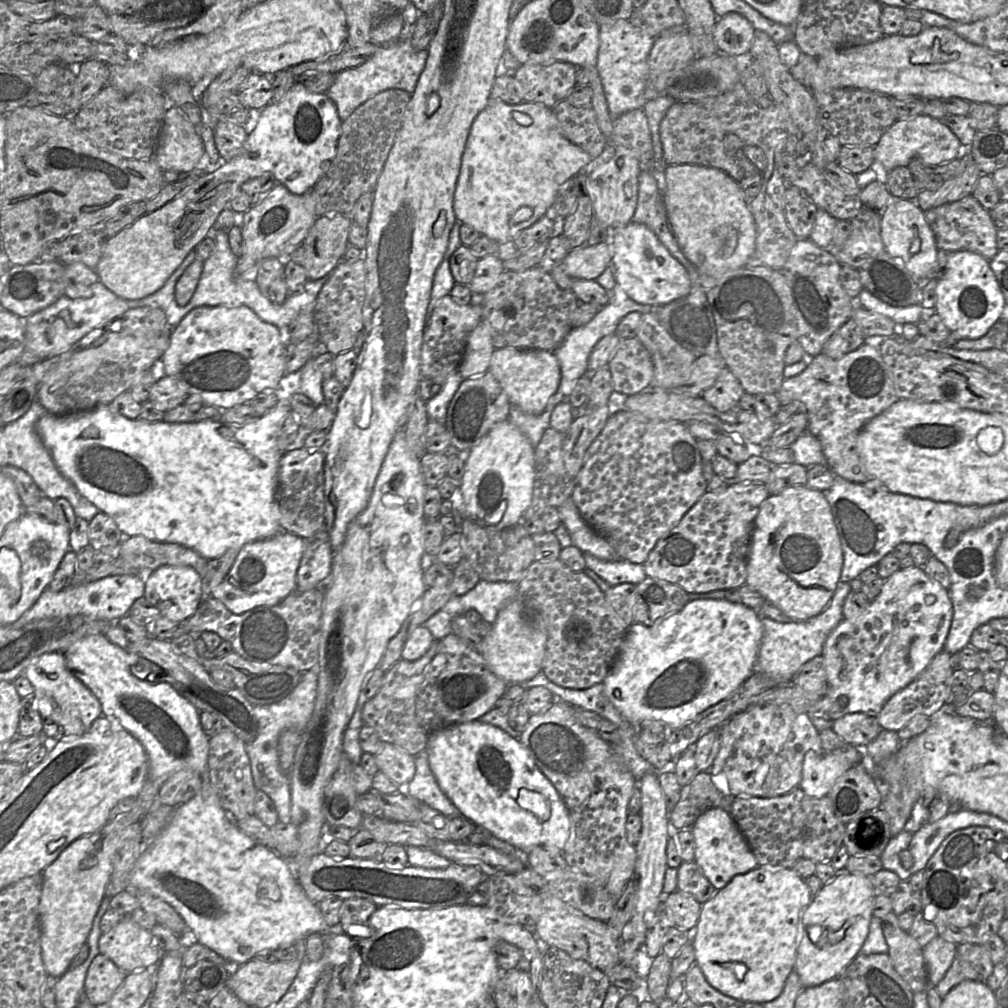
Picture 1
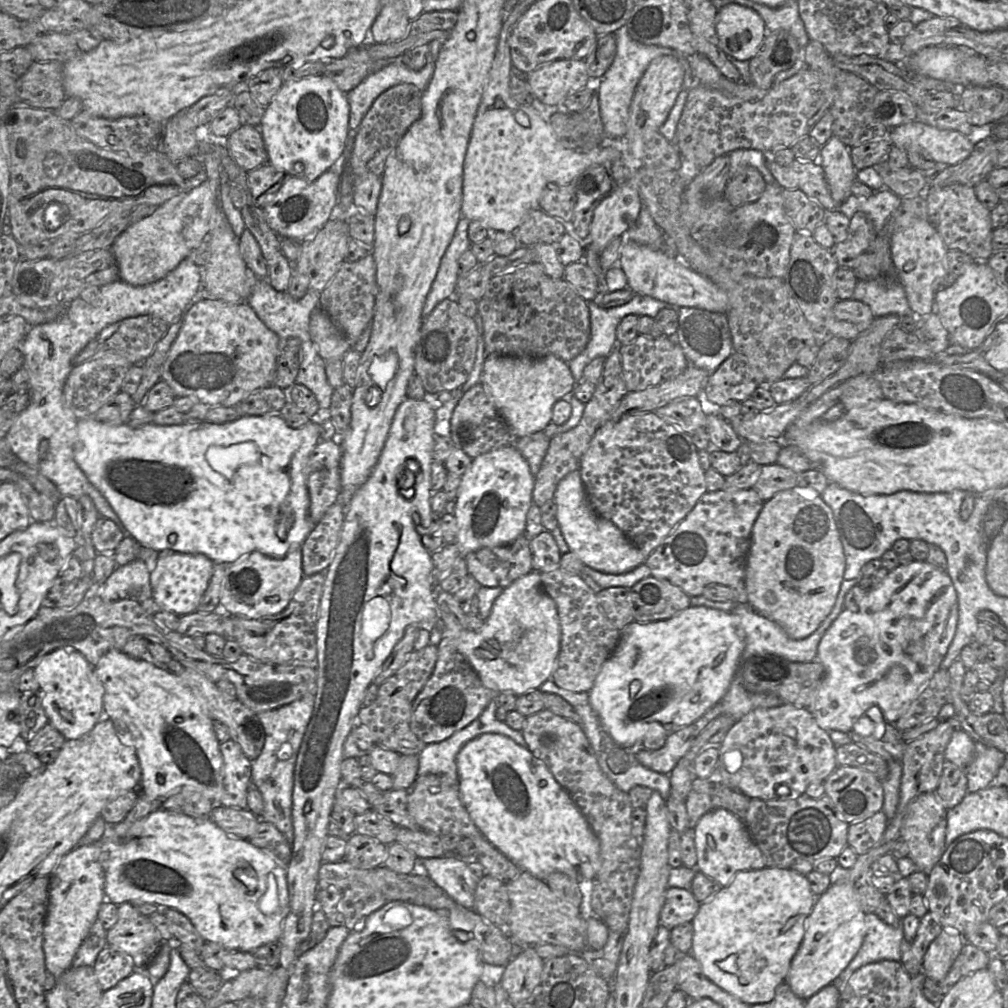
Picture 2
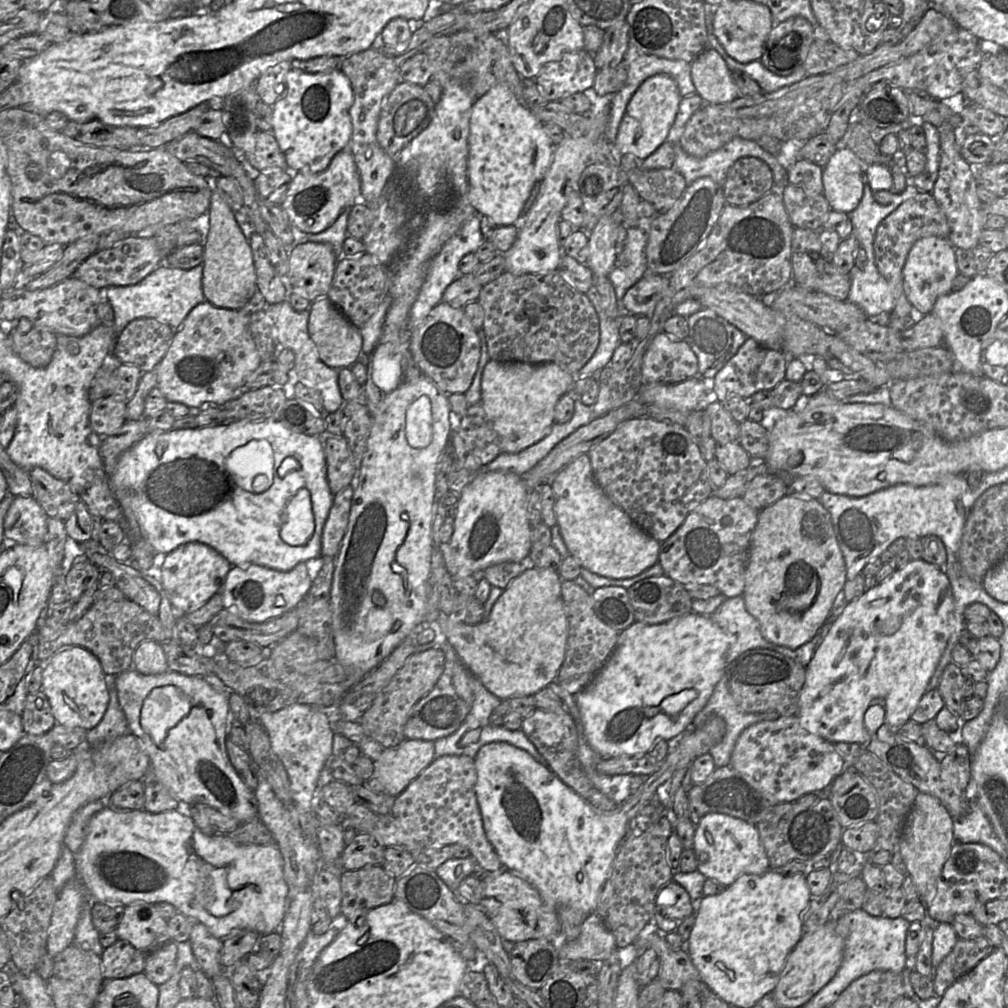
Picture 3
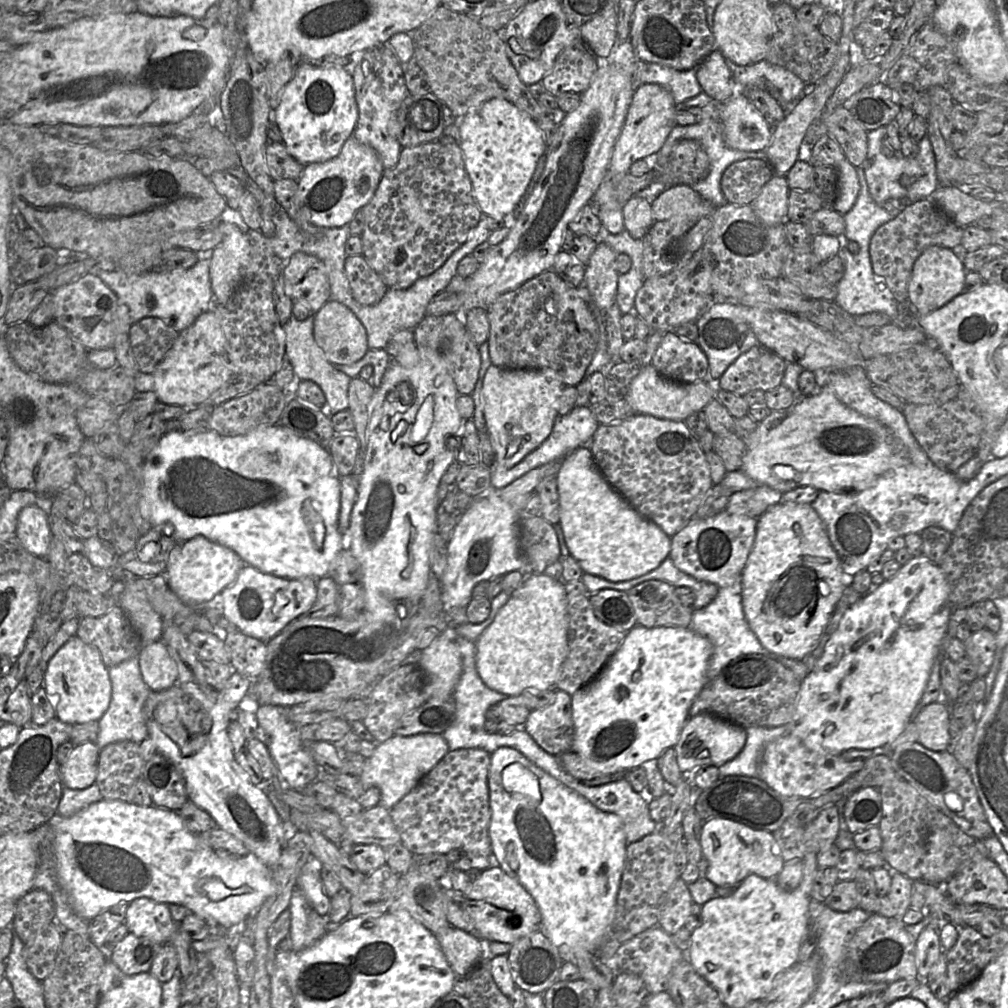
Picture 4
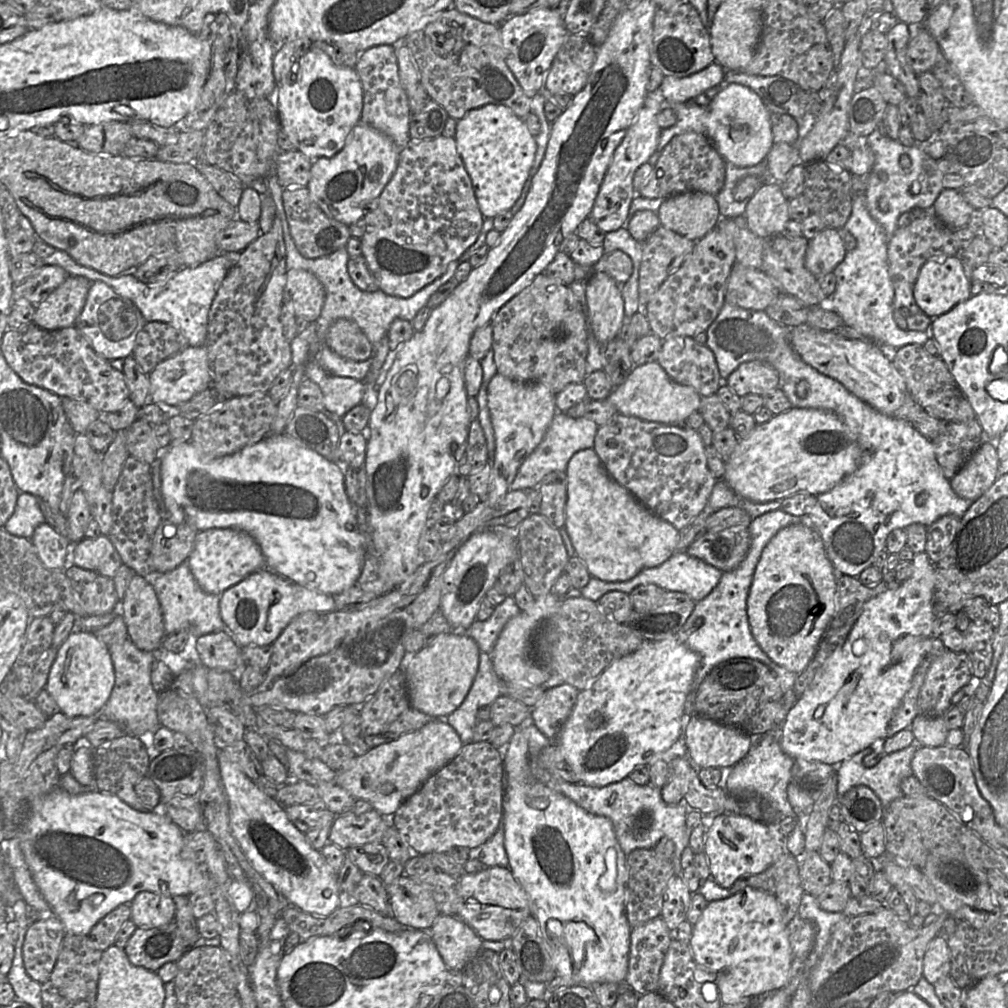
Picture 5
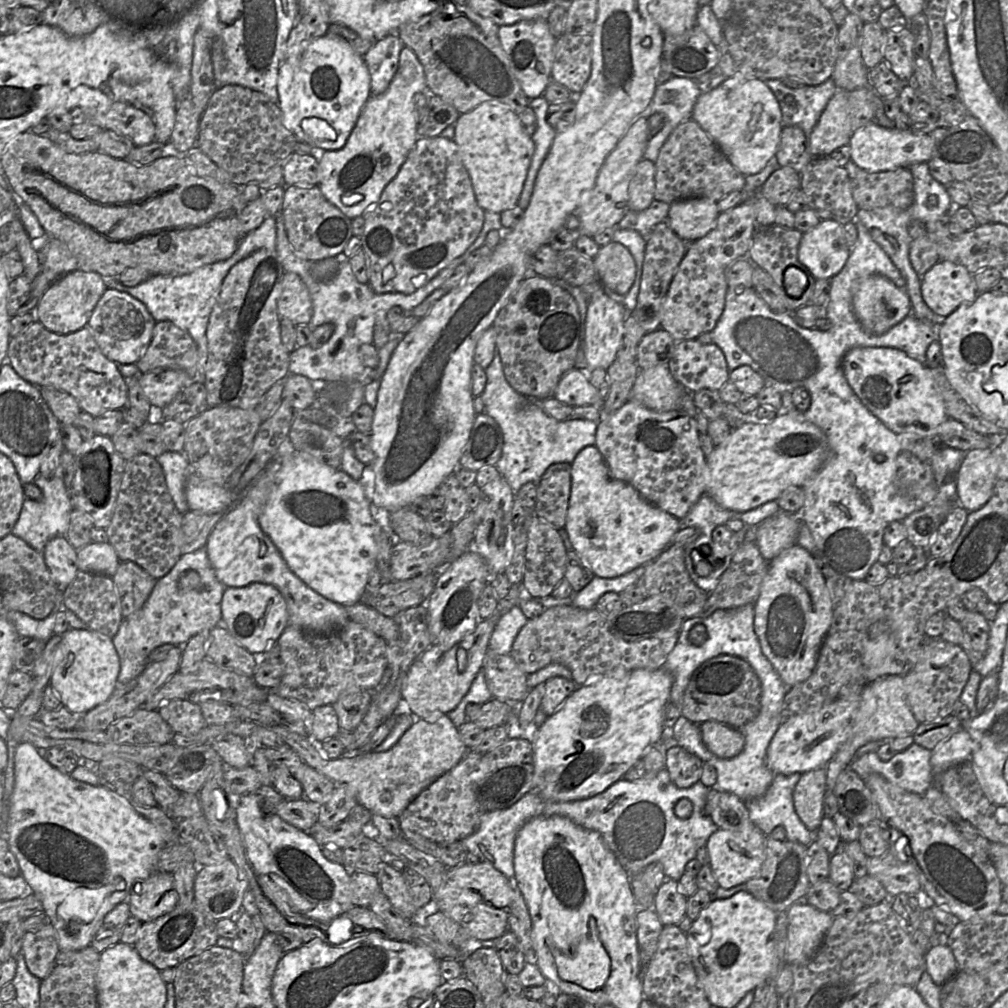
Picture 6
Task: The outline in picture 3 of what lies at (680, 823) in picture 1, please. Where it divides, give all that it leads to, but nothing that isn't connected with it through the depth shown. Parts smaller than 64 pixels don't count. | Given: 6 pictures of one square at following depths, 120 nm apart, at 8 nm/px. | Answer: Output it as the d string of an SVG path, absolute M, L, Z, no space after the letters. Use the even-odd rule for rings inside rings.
M729 765L716 767L704 782L693 784L689 791L689 819L693 825L697 825L708 813L722 813L756 826L767 816L773 806L773 803Z

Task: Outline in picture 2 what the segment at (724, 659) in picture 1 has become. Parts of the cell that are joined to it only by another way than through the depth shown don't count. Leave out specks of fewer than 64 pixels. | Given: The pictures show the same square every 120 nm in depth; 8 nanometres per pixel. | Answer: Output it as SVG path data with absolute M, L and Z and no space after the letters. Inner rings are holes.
M689 606L675 616L654 622L630 623L622 630L620 641L611 656L602 666L598 673L594 685L589 693L591 707L598 715L610 737L623 747L632 747L640 744L647 737L666 738L672 732L688 726L703 716L711 707L722 700L729 689L733 676L737 670L740 658L745 648L744 630L740 618L731 611L722 611L704 606Z

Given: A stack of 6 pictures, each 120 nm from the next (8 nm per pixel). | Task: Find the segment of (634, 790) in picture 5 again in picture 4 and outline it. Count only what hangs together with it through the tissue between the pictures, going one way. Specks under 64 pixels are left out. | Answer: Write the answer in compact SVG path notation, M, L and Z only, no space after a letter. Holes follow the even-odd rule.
M568 772L565 776L554 776L554 778L582 795L598 809L618 815L625 826L627 845L656 832L659 828L659 825L650 817L649 804L645 797L641 793L635 792L625 777L597 786L586 785Z

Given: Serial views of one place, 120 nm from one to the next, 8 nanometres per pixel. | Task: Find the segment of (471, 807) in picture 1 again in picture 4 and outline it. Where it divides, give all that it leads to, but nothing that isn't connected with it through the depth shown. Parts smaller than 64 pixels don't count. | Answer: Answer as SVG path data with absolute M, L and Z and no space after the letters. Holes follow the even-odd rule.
M706 712L688 718L673 748L680 770L684 775L691 776L698 767L719 767L734 759L744 748L745 742L746 732L743 727ZM502 746L491 753L488 770L489 804L491 820L489 838L492 858L509 876L516 879L533 897L541 913L541 929L551 943L558 949L563 961L570 961L570 950L587 950L596 953L601 939L609 933L615 916L616 898L625 864L626 832L623 820L616 814L598 809L586 798L567 787L550 774L536 766L522 753L512 747Z

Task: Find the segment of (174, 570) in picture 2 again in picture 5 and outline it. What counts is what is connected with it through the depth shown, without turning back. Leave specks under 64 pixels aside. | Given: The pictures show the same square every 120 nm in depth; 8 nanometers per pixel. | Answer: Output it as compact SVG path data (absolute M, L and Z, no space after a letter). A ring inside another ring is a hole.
M212 528L198 532L187 562L199 586L205 592L216 595L221 595L251 573L267 568L255 539L247 532L233 528Z

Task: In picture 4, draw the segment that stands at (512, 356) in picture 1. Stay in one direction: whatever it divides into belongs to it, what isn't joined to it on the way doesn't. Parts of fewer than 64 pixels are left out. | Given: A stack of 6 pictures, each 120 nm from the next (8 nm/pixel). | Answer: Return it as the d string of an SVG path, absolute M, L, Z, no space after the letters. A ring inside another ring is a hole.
M491 365L484 376L483 412L496 465L510 469L551 434L565 385L551 368L506 369Z

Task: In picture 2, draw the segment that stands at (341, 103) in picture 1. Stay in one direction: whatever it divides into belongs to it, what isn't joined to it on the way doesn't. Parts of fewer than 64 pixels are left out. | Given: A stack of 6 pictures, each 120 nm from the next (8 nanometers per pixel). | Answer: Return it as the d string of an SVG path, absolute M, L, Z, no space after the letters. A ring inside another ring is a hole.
M430 51L426 65L414 71L399 60L394 60L379 71L367 76L359 85L346 93L349 103L349 129L357 130L375 99L398 84L410 84L425 91L434 73L435 61Z

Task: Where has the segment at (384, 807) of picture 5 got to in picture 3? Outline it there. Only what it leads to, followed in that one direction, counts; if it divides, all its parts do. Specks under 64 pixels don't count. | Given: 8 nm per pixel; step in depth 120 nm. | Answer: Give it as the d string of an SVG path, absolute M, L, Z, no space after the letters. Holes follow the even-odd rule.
M405 739L395 747L383 749L380 757L373 762L372 777L382 782L384 793L396 797L434 759L434 742Z

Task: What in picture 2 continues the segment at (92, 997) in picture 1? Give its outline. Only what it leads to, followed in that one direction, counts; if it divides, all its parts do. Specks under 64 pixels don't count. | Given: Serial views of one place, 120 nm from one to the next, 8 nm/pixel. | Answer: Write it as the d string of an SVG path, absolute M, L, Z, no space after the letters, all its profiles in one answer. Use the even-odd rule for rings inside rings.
M111 946L101 950L93 968L103 992L113 988L137 970L131 956Z

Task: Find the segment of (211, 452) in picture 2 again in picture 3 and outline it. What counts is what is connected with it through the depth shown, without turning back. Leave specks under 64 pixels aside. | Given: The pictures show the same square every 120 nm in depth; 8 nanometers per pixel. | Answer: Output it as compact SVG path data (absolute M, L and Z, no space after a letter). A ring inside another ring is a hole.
M251 440L230 453L226 467L242 489L264 492L273 483L273 449L267 440Z

